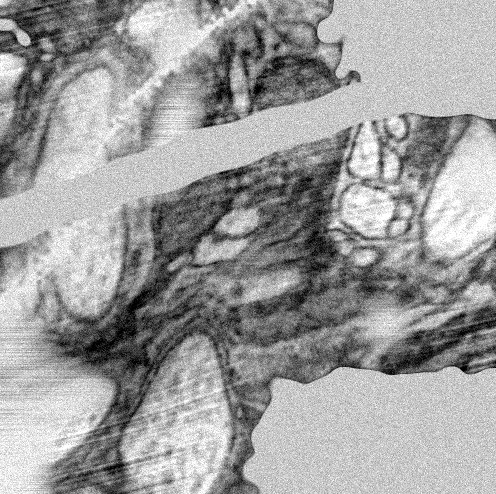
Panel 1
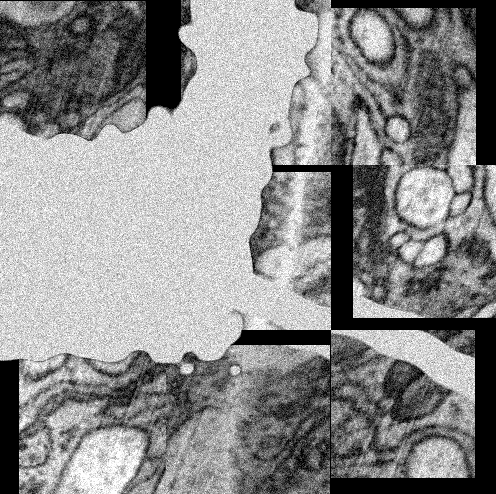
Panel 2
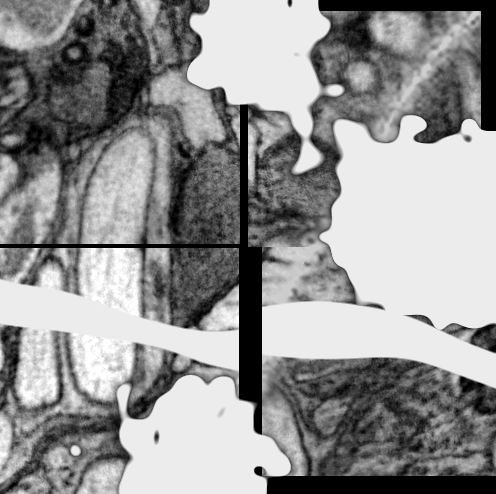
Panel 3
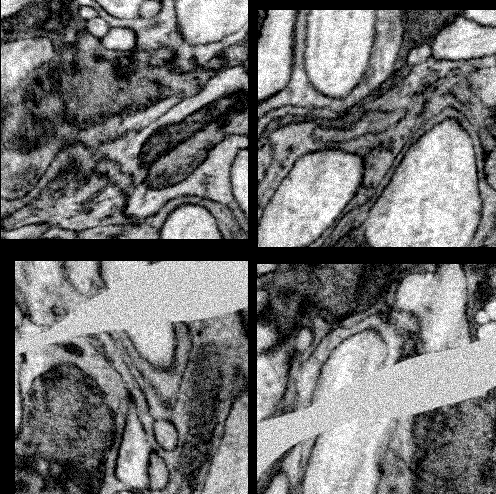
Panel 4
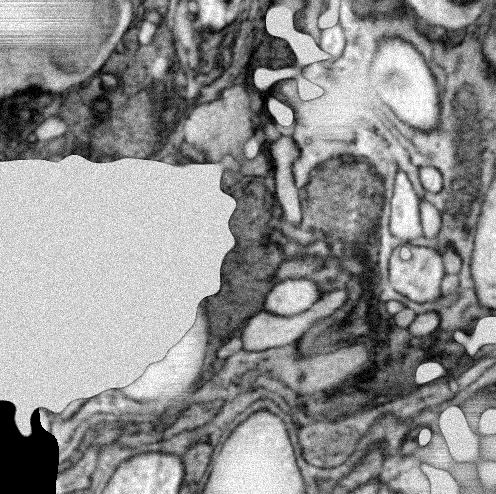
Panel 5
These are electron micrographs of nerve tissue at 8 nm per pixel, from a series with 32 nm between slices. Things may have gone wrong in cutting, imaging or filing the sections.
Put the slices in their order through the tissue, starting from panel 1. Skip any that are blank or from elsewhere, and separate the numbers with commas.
1, 5, 4, 2, 3

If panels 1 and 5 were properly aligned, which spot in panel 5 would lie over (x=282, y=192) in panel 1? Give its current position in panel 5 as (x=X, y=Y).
(x=327, y=263)

